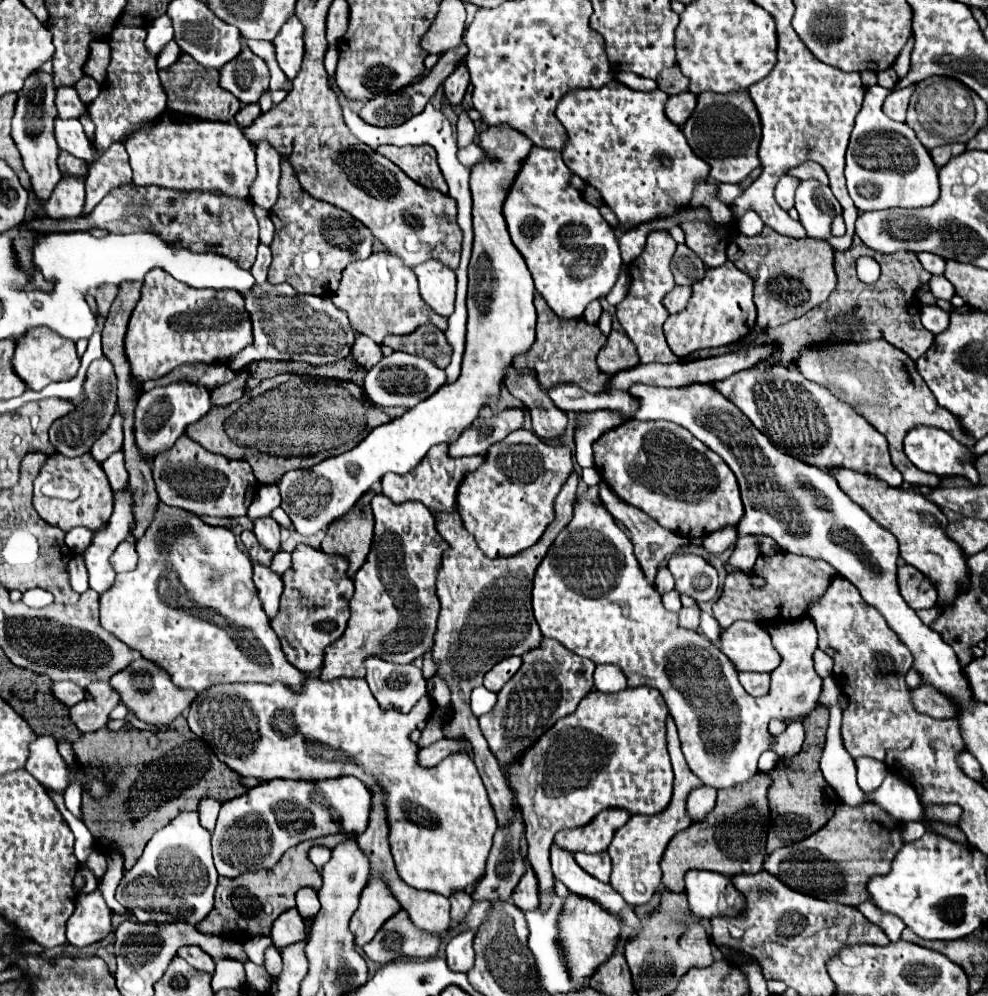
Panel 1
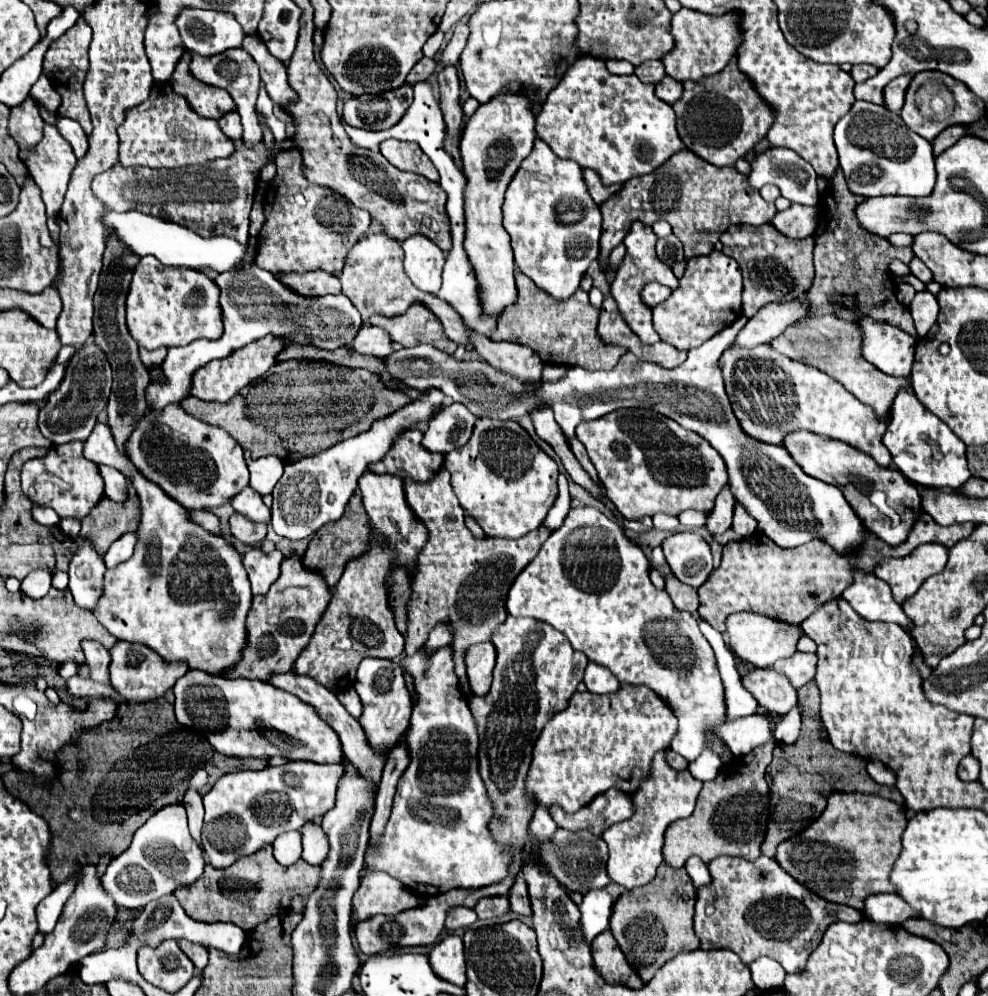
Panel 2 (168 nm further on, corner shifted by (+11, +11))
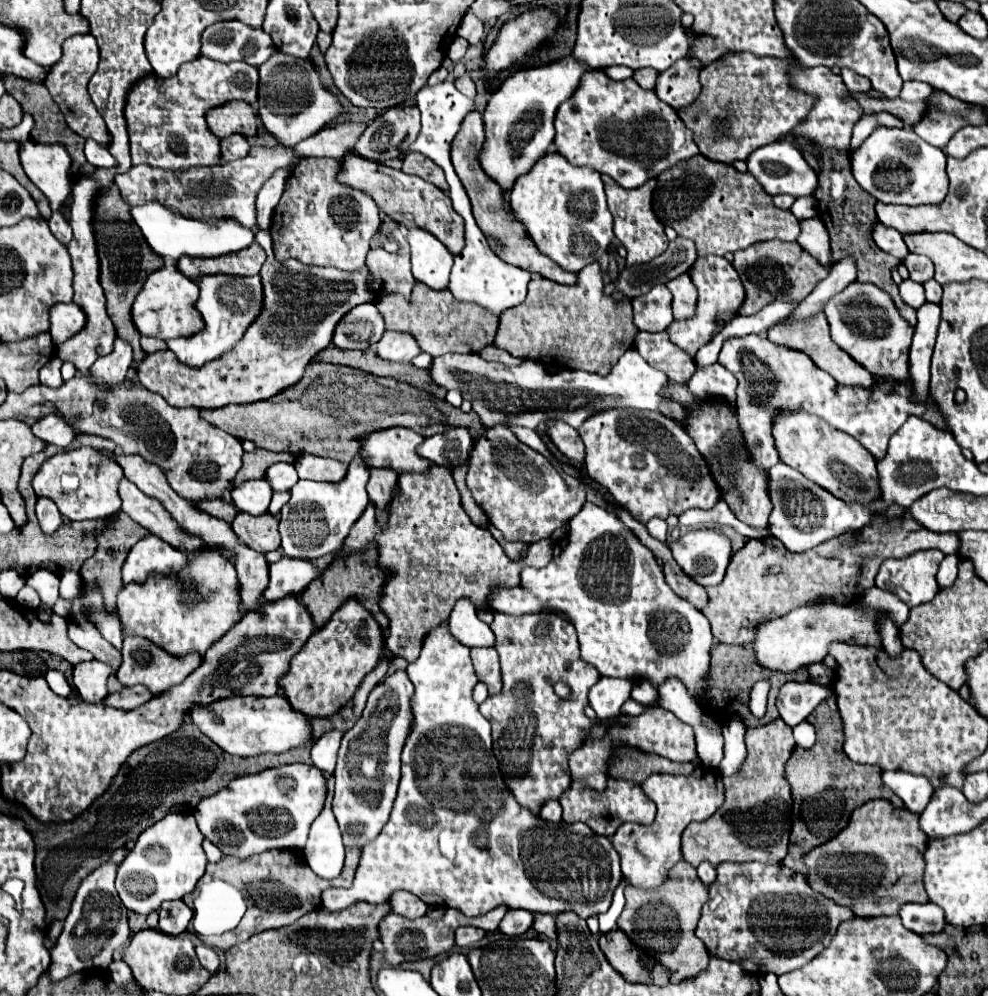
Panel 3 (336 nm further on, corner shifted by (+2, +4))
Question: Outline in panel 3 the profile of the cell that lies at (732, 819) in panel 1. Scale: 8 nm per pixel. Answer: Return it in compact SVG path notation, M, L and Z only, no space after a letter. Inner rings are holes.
M779 718L745 734L747 758L737 774L723 778L725 804L705 822L693 822L683 832L683 858L697 866L703 860L713 866L721 862L765 862L779 864L787 856L791 832L791 786L785 780L785 762L795 740L791 728Z

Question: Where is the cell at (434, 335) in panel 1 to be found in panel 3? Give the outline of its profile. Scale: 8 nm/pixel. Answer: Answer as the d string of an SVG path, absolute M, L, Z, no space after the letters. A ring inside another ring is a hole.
M423 282L415 284L411 298L387 294L381 296L375 306L383 314L387 330L411 332L419 340L419 348L431 356L443 356L447 352L479 352L483 346L493 342L499 326L499 318L489 310L471 302L455 300L449 288L433 290Z

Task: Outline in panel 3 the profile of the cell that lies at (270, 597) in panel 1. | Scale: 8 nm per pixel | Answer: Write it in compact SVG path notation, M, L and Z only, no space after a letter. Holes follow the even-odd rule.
M283 556L269 566L269 586L265 592L267 602L277 602L285 596L299 596L315 578L319 568L309 560L291 560Z

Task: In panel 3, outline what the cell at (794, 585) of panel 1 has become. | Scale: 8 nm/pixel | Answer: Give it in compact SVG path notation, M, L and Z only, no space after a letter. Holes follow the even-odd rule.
M875 518L859 532L847 532L831 538L813 550L793 554L783 544L767 536L765 540L749 540L733 554L727 574L721 584L707 588L709 604L701 610L711 622L713 636L725 644L749 644L755 640L755 628L771 618L785 616L797 606L815 602L817 596L833 596L839 602L873 588L881 562L887 558L905 558L917 550L937 548L945 554L955 554L959 548L957 534L927 532L911 518L883 520Z

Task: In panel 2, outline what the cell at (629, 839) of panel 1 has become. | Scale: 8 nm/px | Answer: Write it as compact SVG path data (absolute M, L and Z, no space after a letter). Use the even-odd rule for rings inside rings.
M660 751L652 761L652 775L638 793L632 795L634 815L618 825L612 825L602 839L608 843L610 859L608 859L608 877L622 885L624 889L634 889L650 883L658 865L662 863L662 843L666 827L682 817L690 817L696 805L696 797L702 789L702 781L694 779L690 771L676 771L668 765L666 753Z

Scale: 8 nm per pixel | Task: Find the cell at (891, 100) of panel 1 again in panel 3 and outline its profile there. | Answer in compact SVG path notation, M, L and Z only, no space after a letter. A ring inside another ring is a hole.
M905 82L903 90L901 90L901 98L909 100L909 102L927 100L931 94L933 94L933 88L923 82Z

